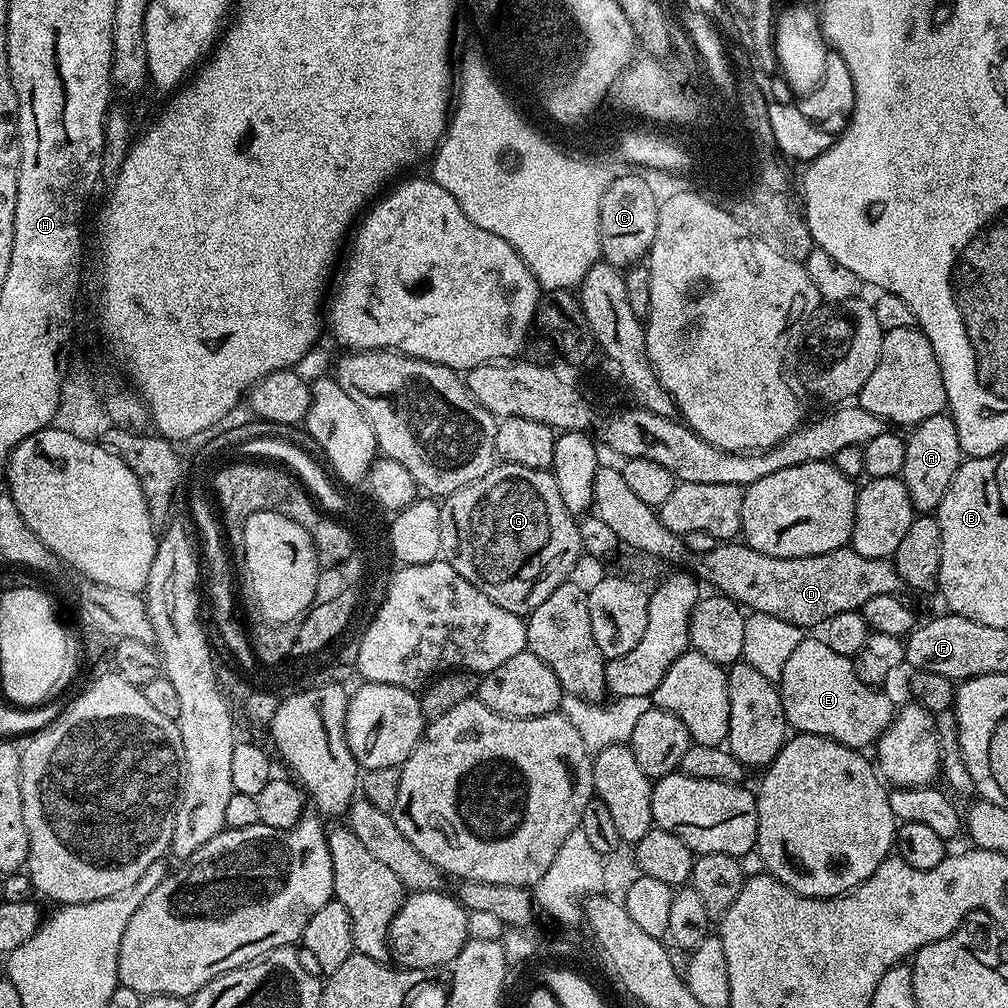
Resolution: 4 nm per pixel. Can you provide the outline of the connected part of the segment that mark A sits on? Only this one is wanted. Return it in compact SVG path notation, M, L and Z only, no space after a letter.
M941 414L934 418L926 418L915 425L911 432L912 436L907 437L906 462L902 479L912 499L913 509L920 514L932 514L940 507L942 498L962 463L958 430L951 415Z

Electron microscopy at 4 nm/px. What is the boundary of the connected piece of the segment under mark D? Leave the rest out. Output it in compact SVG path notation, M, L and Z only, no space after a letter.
M720 542L717 543L714 550L710 550L710 554L699 556L689 552L686 564L689 569L696 568L692 569L695 575L705 585L707 585L706 583L713 584L716 587L713 589L719 595L728 596L737 604L747 606L753 612L785 619L786 622L796 625L801 630L807 630L811 624L823 625L824 620L834 614L863 609L869 596L896 594L901 591L899 588L902 588L900 574L891 559L862 558L862 554L858 554L850 546L826 554L814 554L806 558L774 558L754 550L749 544L743 542Z

